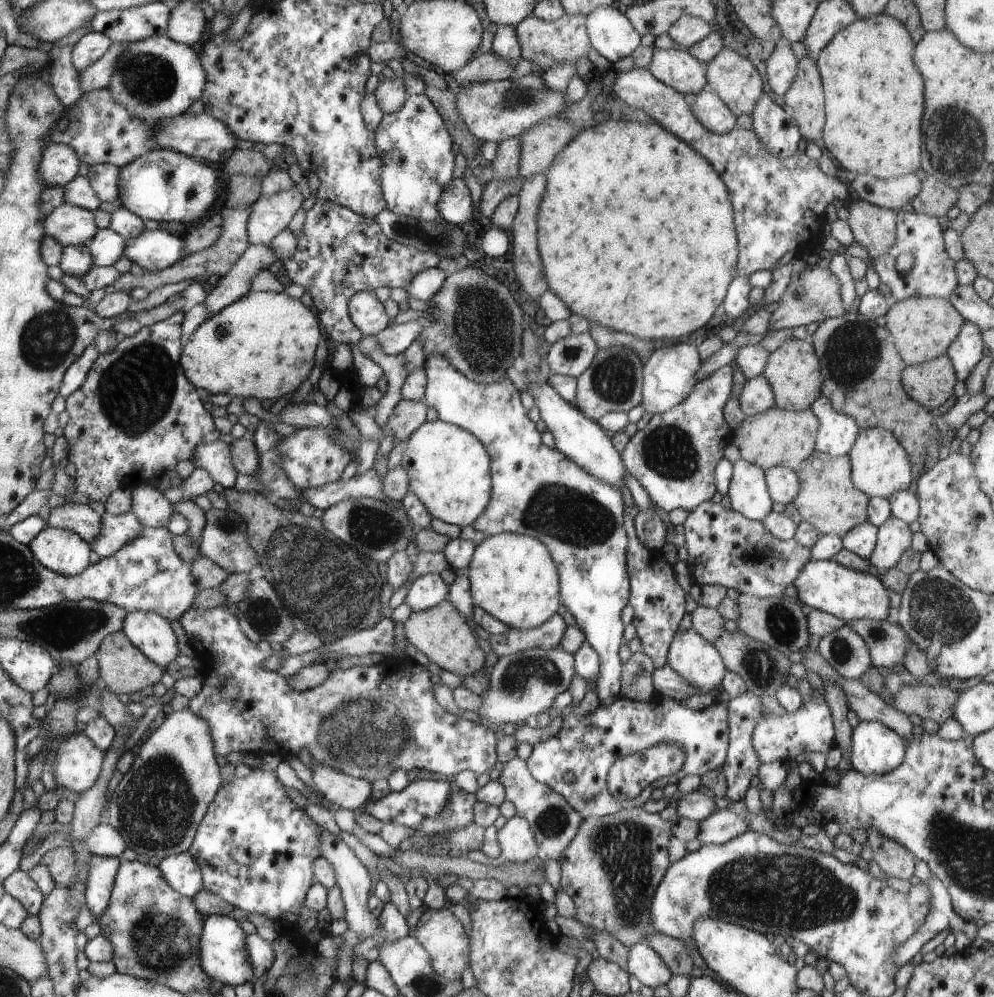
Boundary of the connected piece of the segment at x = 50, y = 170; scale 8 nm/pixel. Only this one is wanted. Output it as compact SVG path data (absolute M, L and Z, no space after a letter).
M50 143L43 150L43 160L40 161L37 172L43 184L52 186L64 186L74 177L78 176L81 160L78 155L62 143Z

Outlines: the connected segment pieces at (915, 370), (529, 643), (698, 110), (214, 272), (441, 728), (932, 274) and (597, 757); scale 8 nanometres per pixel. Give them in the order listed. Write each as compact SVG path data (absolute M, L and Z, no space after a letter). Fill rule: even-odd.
M940 355L919 365L907 365L901 374L901 383L908 396L936 412L954 393L956 373L948 355Z
M556 613L540 626L531 629L508 627L506 632L490 635L487 639L492 652L500 658L520 653L526 649L554 649L562 640L566 628L564 619Z
M704 88L690 100L696 118L713 133L725 135L736 126L737 116L724 104L724 101L709 88Z
M250 207L243 209L224 209L221 212L223 216L223 231L220 238L217 239L216 244L213 244L210 248L204 249L194 254L182 257L177 263L172 266L166 267L165 269L148 271L144 270L143 274L132 275L130 272L121 274L112 284L104 287L104 292L127 292L130 294L132 290L136 288L144 288L148 292L152 292L156 288L187 278L213 280L226 274L234 262L236 262L242 253L250 246L249 238L247 235L247 220L249 219Z
M222 604L213 609L195 609L192 606L179 618L179 622L188 637L188 643L196 651L197 659L202 660L205 666L202 689L189 700L188 709L209 723L218 756L225 757L230 752L246 752L255 756L297 756L298 750L308 748L314 760L370 782L388 778L398 769L408 772L418 768L454 778L462 770L472 770L479 775L490 772L496 766L497 738L494 732L442 710L434 698L434 686L430 682L428 669L409 657L394 658L369 667L357 666L345 671L333 665L330 676L322 684L298 692L289 688L286 677L260 667L261 662L274 652L266 641L255 644L250 640L241 629L241 623L231 607ZM230 677L237 680L239 694L233 701L226 702L219 696L219 688L221 680Z
M911 209L897 211L894 246L885 255L868 261L868 268L872 267L877 272L881 282L890 288L892 297L897 301L910 297L948 299L951 290L954 290L959 282L955 271L957 262L948 256L944 247L944 232L936 217L918 214ZM904 253L911 254L915 258L913 269L906 274L897 271L896 268L897 256Z
M656 693L654 699L649 701L633 701L626 697L618 696L609 705L598 705L594 712L589 712L584 716L576 715L572 710L567 709L563 713L563 721L558 734L552 735L547 741L540 741L532 745L532 753L526 764L532 776L541 783L546 784L552 790L559 792L568 804L585 819L586 817L603 817L614 814L622 809L633 809L643 807L650 799L652 790L663 789L666 785L678 785L684 776L696 774L702 776L710 770L720 769L727 757L729 745L728 709L727 703L714 703L704 710L694 710L687 707L680 701L660 696ZM673 742L686 751L686 760L680 770L669 777L655 780L649 784L642 792L633 799L619 801L607 789L608 771L618 757L637 753L649 749L658 743ZM572 772L574 780L568 784L562 779L563 774Z

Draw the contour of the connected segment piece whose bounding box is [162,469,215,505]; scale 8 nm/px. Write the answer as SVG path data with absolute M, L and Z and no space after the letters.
M195 469L178 487L170 487L162 494L175 505L182 501L194 501L198 496L212 492L215 482L205 470Z

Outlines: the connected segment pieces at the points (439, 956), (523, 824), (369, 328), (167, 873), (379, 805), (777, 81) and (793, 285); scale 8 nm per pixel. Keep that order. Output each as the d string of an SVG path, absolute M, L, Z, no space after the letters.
M428 906L424 907L414 931L417 941L429 951L433 969L451 981L460 981L464 968L469 964L470 948L467 935L467 926L452 912L446 909L431 909Z
M518 815L506 822L497 832L502 849L500 858L510 863L525 863L538 858L540 853L534 831L530 823Z
M372 291L357 292L349 300L350 318L364 337L384 330L391 313L392 307L382 304Z
M190 851L164 857L158 868L170 886L188 898L193 899L204 888L201 868Z
M440 780L409 781L406 788L400 792L390 791L381 799L370 800L359 808L359 812L374 816L376 820L384 823L396 823L397 825L412 827L413 829L422 822L422 819L434 818L444 810L449 792L454 788L454 783Z
M778 42L776 50L766 63L766 82L772 92L782 96L790 88L797 73L797 64L790 42Z
M817 266L810 269L802 267L796 269L791 276L791 281L782 301L778 303L778 309L772 313L771 330L793 329L796 326L806 327L812 322L820 324L827 318L842 316L846 311L840 298L840 281L829 268L821 269Z

